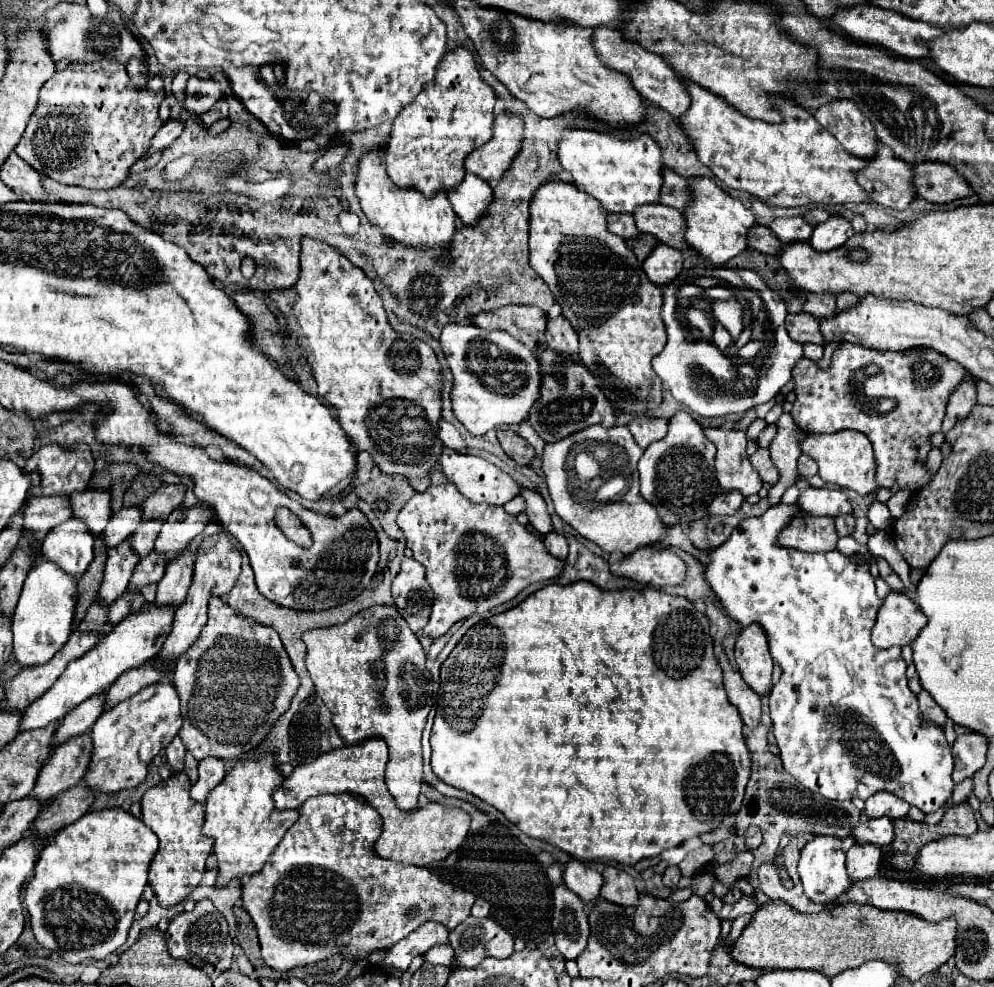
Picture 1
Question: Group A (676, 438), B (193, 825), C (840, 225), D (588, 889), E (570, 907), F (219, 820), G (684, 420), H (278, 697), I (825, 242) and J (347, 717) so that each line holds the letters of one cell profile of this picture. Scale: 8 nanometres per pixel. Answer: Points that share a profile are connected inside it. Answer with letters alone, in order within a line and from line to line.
A G
B
C I
D
E
F
H
J

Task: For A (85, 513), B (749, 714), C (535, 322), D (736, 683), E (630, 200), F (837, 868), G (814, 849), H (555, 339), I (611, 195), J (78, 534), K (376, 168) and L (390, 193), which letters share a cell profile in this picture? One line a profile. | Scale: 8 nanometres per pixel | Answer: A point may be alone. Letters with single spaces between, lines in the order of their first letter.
A
B D
C
E I
F G
H
J
K L

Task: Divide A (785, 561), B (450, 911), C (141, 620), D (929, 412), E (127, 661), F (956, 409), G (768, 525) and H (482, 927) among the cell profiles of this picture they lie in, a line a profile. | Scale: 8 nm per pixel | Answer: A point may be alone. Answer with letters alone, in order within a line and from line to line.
A G
B
C E
D
F
H

